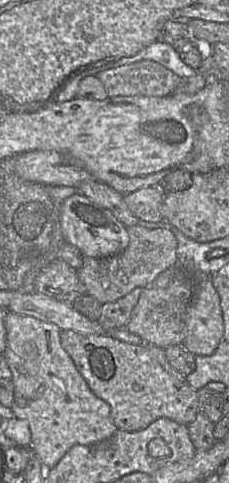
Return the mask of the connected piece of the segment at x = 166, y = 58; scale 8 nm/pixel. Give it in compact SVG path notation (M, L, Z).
M156 40L134 56L123 57L115 62L107 63L100 67L100 70L113 69L126 64L141 60L153 60L173 71L181 78L194 76L197 70L185 64L174 47L166 42Z

